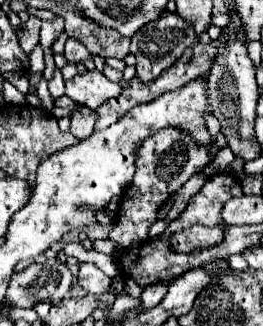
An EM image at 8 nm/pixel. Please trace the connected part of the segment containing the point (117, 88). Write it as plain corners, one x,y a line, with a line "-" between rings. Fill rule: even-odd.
93,69
85,75
75,75
71,81
65,83
65,95
71,97
79,105
87,105
89,109
97,109
111,97
121,95
121,85
111,83
101,71

